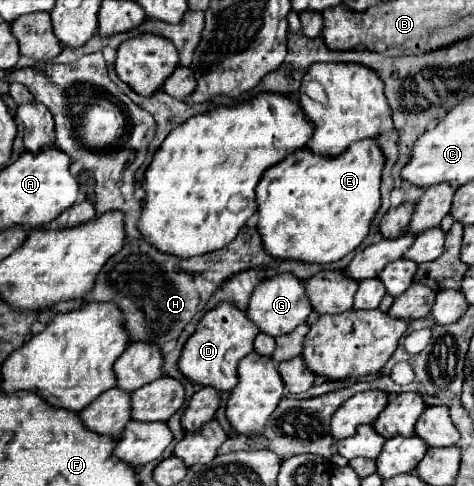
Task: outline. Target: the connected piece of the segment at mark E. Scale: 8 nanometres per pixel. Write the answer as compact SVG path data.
M375 139L353 143L337 159L313 155L303 147L269 167L257 185L257 229L265 251L279 259L323 265L357 249L381 207L383 167L385 155Z

